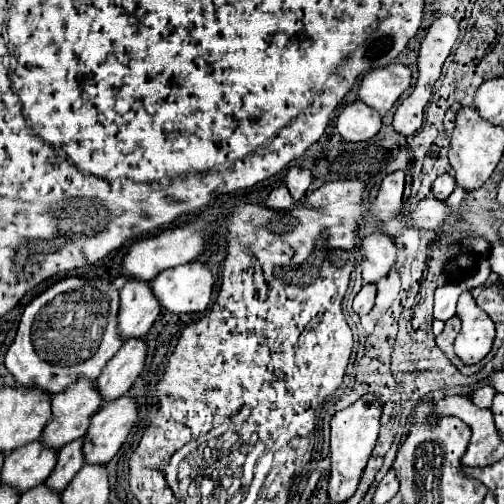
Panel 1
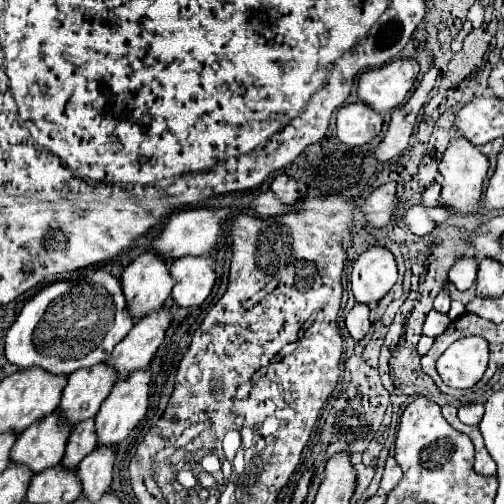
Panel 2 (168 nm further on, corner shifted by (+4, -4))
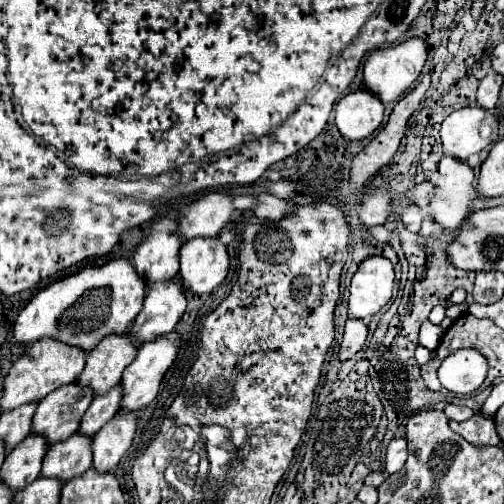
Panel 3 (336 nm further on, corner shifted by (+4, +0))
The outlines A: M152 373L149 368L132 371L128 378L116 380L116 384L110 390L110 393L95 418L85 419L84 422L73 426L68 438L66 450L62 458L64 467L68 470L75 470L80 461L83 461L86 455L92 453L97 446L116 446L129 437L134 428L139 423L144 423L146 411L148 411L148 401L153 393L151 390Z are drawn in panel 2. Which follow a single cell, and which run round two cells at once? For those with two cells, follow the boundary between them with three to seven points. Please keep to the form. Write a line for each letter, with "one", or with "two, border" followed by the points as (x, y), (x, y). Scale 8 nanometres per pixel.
A: two, border (95, 418), (94, 428), (97, 445)

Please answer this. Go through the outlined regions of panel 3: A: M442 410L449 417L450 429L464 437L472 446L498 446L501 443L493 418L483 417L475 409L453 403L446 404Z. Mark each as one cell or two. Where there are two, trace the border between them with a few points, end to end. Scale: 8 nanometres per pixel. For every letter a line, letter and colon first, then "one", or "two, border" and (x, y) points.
A: two, border (477, 412), (465, 420), (449, 420)

